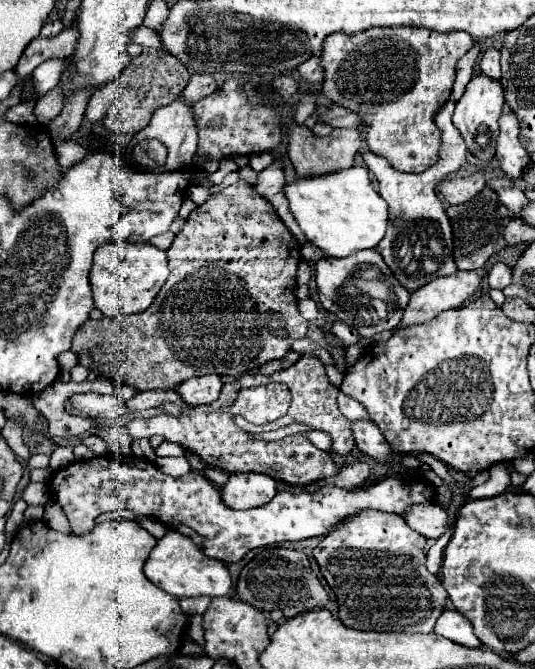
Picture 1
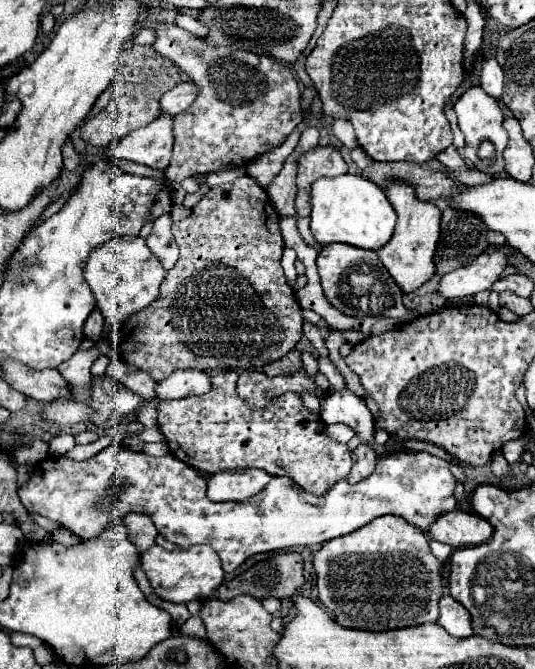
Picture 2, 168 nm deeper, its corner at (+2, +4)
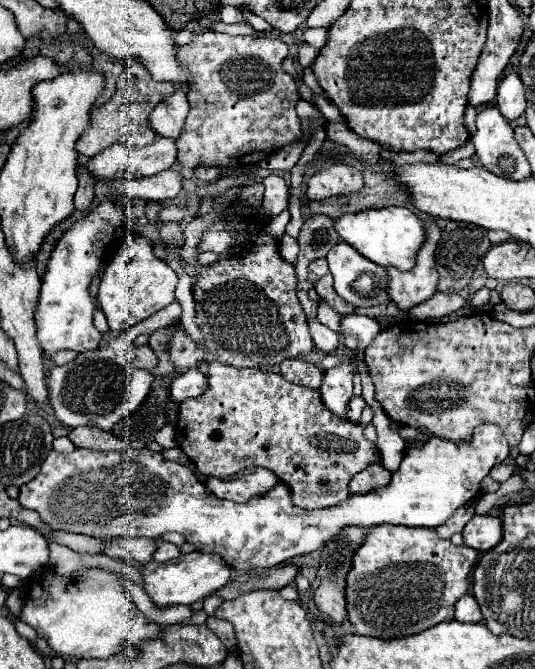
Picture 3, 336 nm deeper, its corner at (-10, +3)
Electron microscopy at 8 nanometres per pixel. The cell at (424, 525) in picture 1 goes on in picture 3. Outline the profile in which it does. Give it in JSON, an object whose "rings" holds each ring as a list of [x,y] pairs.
{"rings":[[[474,515],[466,523],[462,537],[468,547],[484,553],[494,545],[498,545],[502,537],[502,521],[494,515]]]}

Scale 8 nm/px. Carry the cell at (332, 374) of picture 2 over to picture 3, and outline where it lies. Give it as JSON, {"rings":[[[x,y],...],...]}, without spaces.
{"rings":[[[318,319],[308,321],[308,325],[310,325],[310,335],[312,335],[312,339],[314,339],[314,345],[316,345],[324,355],[334,353],[336,347],[338,347],[338,343],[340,343],[340,335],[338,335],[336,331],[320,325]]]}

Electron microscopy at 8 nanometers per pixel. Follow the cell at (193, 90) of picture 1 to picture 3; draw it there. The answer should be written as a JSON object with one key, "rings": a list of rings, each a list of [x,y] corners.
{"rings":[[[176,89],[176,93],[172,97],[162,101],[160,105],[156,105],[156,109],[152,111],[152,117],[150,117],[152,129],[156,129],[156,133],[162,137],[176,139],[180,135],[186,115],[188,115],[186,91]]]}

